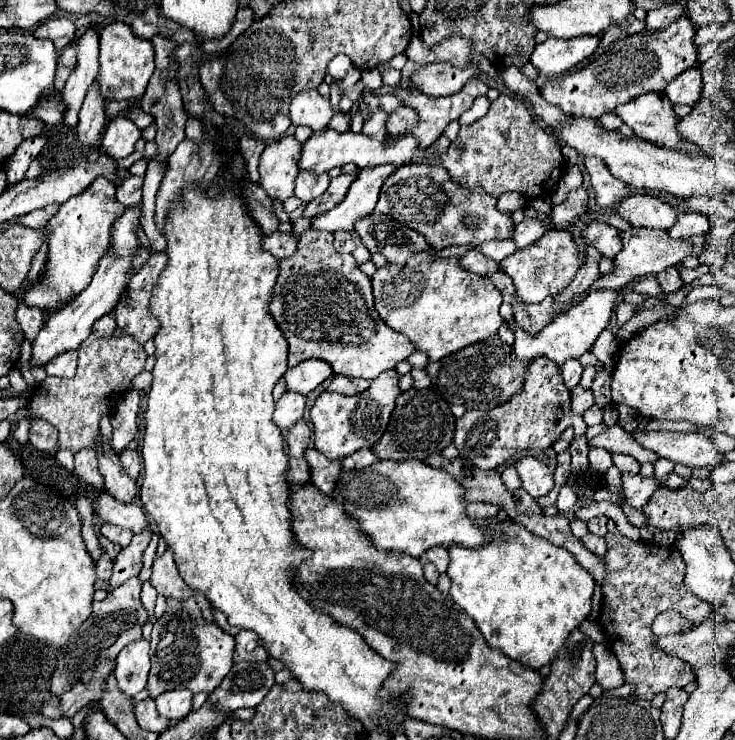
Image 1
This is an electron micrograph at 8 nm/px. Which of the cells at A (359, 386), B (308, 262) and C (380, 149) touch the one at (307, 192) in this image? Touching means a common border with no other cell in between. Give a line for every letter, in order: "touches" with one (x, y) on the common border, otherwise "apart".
A: apart
B: apart
C: touches (311, 171)

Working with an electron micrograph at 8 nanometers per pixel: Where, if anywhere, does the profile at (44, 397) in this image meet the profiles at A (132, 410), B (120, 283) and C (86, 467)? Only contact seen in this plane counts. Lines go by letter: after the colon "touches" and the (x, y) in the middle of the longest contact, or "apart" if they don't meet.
A: touches (117, 401)
B: touches (84, 340)
C: touches (84, 448)

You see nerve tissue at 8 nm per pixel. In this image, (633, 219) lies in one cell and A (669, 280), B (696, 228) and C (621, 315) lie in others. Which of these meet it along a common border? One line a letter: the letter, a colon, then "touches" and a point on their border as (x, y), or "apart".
A: apart
B: touches (674, 223)
C: apart

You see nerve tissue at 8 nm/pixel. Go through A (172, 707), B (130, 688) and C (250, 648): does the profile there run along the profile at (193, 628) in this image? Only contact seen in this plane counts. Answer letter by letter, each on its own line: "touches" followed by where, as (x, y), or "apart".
A: touches (173, 690)
B: touches (149, 663)
C: touches (234, 649)

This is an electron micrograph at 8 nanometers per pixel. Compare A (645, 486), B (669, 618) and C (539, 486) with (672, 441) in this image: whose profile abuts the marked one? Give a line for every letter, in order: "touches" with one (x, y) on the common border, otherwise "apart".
A: apart
B: apart
C: apart

